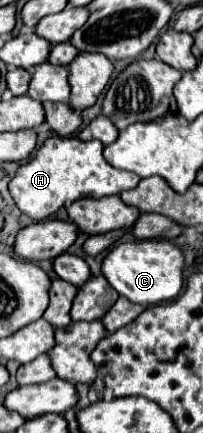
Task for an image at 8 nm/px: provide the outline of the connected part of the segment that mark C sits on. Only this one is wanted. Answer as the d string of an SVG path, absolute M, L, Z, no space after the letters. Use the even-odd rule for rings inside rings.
M146 239L114 245L102 261L102 275L120 297L126 297L132 303L156 305L178 297L182 289L182 267L184 257L176 245L172 245L170 241Z

